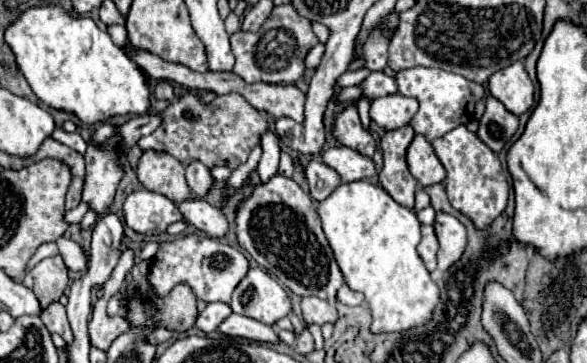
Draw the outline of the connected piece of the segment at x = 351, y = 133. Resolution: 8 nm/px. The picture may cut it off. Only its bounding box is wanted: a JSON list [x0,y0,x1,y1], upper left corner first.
[335,105,377,157]

